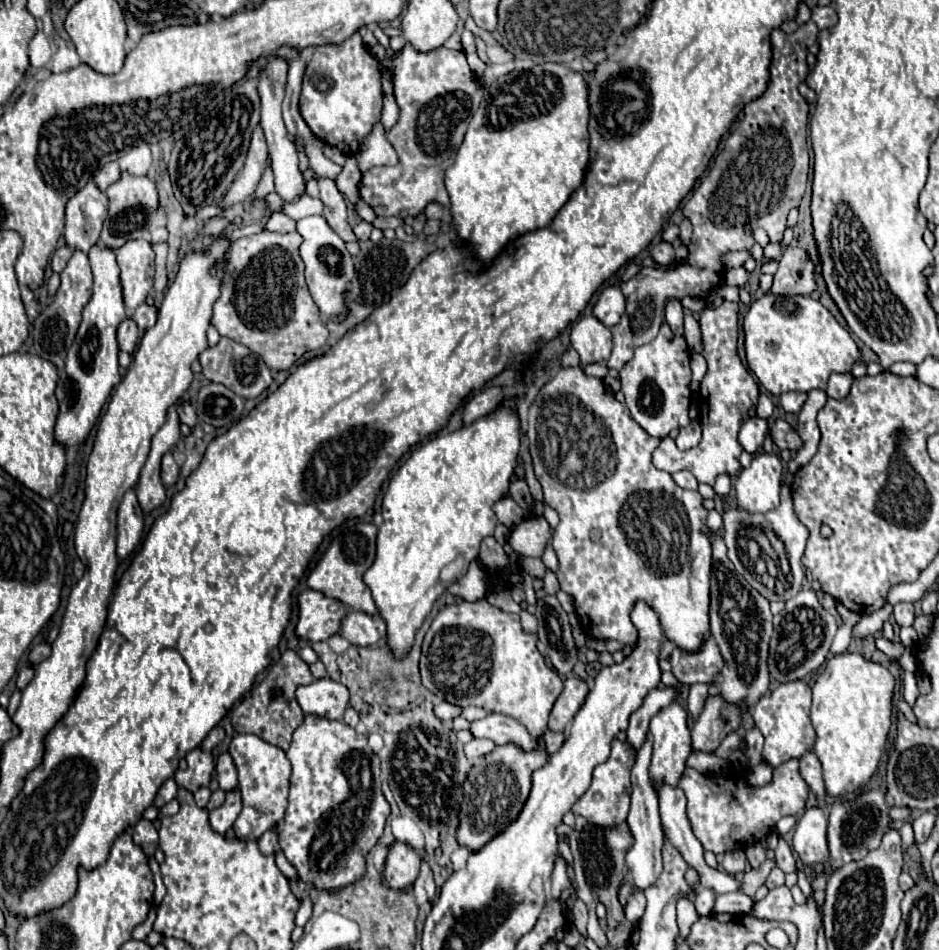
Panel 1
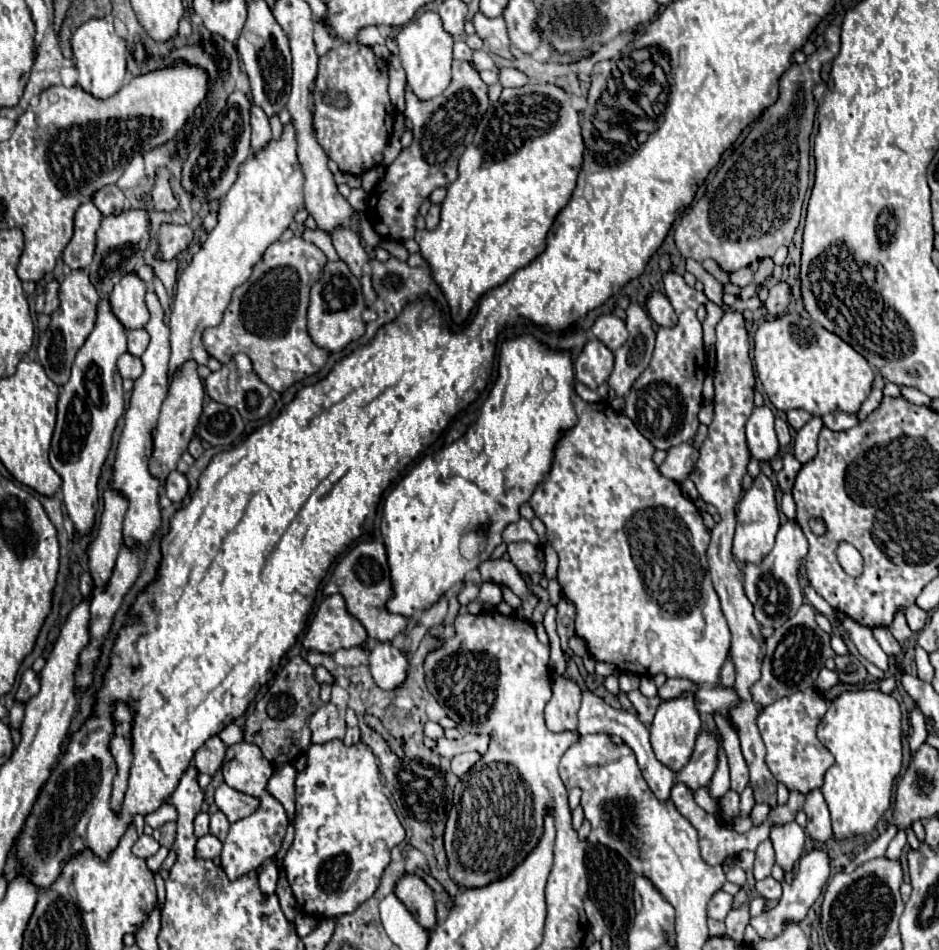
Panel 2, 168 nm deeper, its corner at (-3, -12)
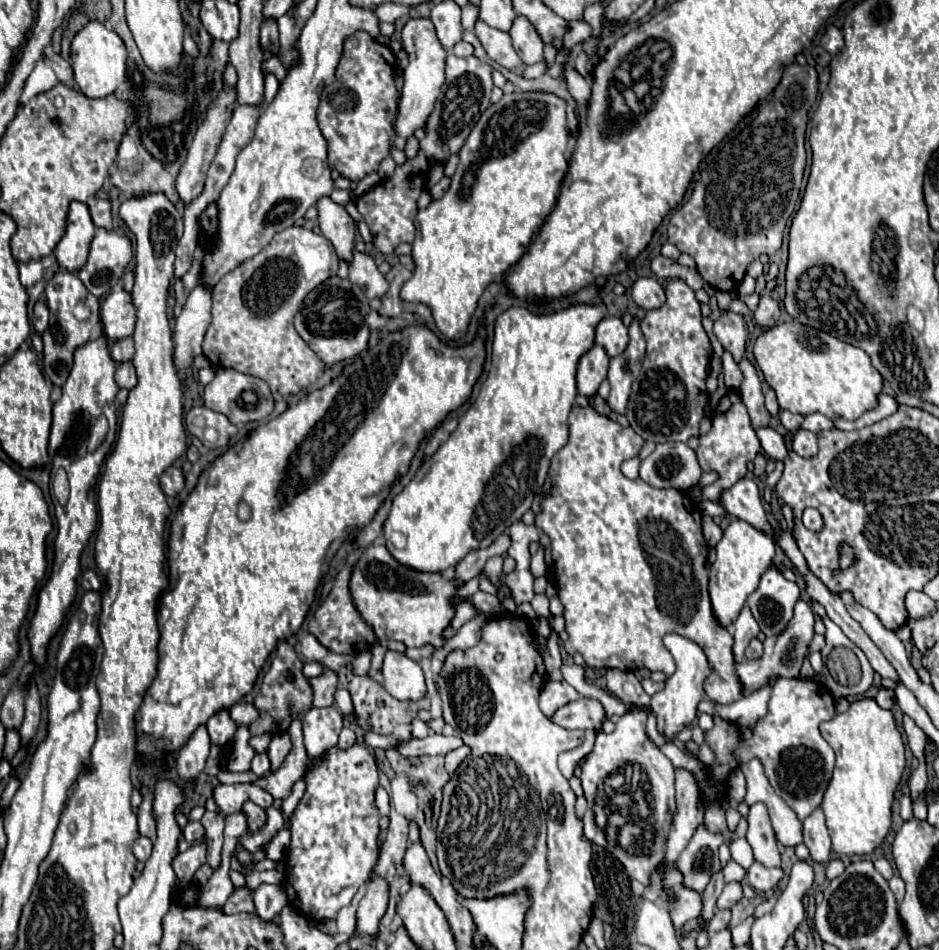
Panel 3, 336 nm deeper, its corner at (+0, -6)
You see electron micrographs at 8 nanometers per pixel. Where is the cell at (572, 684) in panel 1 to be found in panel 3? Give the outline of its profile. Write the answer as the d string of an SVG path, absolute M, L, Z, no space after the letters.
M549 681L541 689L539 707L547 717L551 717L559 707L577 699L579 699L579 693L567 681Z

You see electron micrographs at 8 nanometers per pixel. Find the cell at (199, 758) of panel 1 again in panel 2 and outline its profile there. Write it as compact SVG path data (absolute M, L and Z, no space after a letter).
M212 737L212 739L208 739L196 751L192 765L196 765L198 773L206 773L206 775L212 775L214 777L216 771L220 769L220 765L222 765L224 753L226 753L226 745L218 737Z

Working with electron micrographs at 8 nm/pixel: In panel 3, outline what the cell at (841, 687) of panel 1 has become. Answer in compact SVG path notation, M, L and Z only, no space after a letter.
M873 699L855 701L849 711L821 723L821 735L833 747L837 763L823 797L823 811L815 809L803 821L803 843L809 847L811 859L825 865L831 859L831 843L839 857L863 857L883 845L891 829L893 797L905 771L905 747L891 711L881 709Z

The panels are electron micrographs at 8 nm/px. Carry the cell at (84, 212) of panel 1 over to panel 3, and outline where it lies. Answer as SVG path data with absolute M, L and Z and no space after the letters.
M73 201L67 211L67 227L59 245L55 247L55 259L61 269L77 273L89 255L89 243L95 235L95 225L91 221L89 209Z

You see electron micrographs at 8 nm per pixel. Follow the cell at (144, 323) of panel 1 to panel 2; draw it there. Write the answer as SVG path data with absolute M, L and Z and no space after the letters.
M130 329L128 331L128 353L140 357L148 347L148 333L146 329Z

